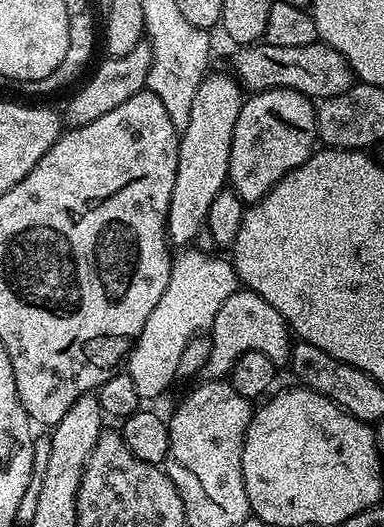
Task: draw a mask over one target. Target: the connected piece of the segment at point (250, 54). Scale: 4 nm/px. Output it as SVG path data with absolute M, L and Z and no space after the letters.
M320 40L303 44L303 48L279 48L268 44L254 44L234 49L232 73L246 91L287 88L307 97L320 100L339 96L355 84L353 70L335 48Z

